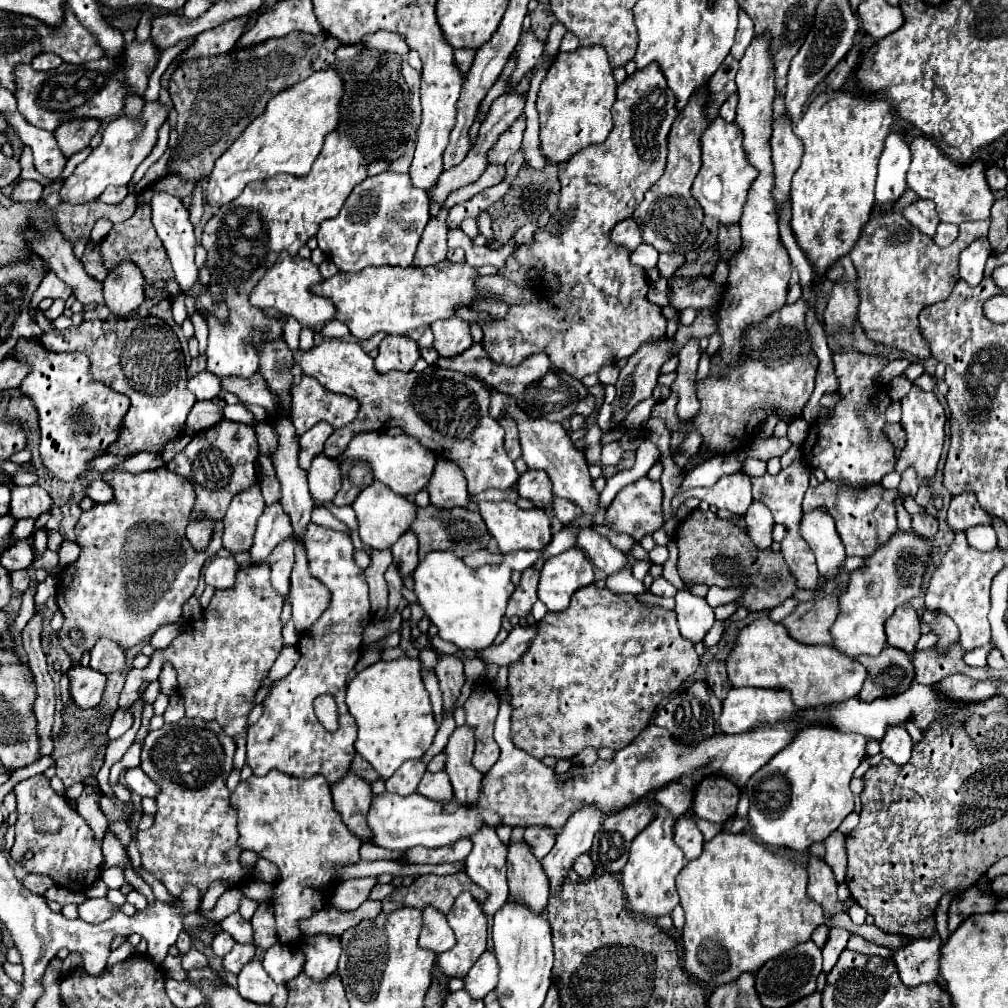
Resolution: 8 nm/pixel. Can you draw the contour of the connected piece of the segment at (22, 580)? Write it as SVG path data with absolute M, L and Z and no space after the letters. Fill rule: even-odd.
M14 571L10 573L10 579L12 579L12 587L20 593L24 593L28 589L28 583L30 583L30 577L28 577L28 571Z

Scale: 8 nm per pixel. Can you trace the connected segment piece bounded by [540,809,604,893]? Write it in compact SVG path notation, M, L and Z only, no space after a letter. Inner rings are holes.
M584 809L568 819L568 825L564 827L564 833L560 833L560 837L556 839L554 849L540 861L550 879L552 893L562 891L562 885L572 871L574 861L590 851L592 839L602 821L604 817L600 817L596 809Z

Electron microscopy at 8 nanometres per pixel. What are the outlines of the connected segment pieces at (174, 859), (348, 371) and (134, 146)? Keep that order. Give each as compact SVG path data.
M184 717L178 723L164 725L158 731L150 731L144 739L142 749L142 769L144 773L160 785L162 793L156 797L158 813L154 825L148 831L136 835L136 845L142 857L142 867L156 875L158 881L170 891L170 895L180 893L184 885L196 885L202 893L216 879L226 879L242 883L250 879L250 869L242 867L238 857L242 849L238 847L238 827L236 827L236 809L230 807L226 779L232 771L232 757L236 743L228 737L216 721L190 719Z
M328 339L312 351L294 353L294 357L302 371L316 377L326 389L350 395L360 403L358 417L350 425L334 429L328 437L324 455L340 457L348 441L360 431L400 427L426 449L454 461L466 475L470 495L478 495L486 489L508 489L518 479L514 463L504 449L504 429L488 415L490 391L478 379L432 365L422 373L380 375L374 369L372 357L364 353L358 343L342 339Z
M148 101L148 103L144 103L144 111L142 111L140 119L134 121L130 115L122 115L122 117L116 117L114 121L110 121L108 127L104 129L102 143L96 149L92 149L88 159L76 167L72 177L68 177L66 183L62 185L62 189L58 191L62 201L72 203L72 205L90 203L96 197L100 197L100 193L108 185L130 183L136 167L152 153L152 149L158 141L158 129L164 125L166 119L168 119L168 107L160 105L160 101Z

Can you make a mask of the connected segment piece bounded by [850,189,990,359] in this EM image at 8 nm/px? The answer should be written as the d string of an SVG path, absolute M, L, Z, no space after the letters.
M906 191L904 197L896 203L896 209L888 213L870 215L864 225L862 237L850 253L850 259L858 271L858 291L860 291L860 307L858 321L868 339L896 347L904 353L914 355L916 359L928 359L930 349L920 335L918 313L936 301L948 299L948 293L960 279L958 275L958 255L972 241L984 239L988 235L990 219L980 223L962 223L956 241L944 249L940 249L932 237L920 233L912 227L902 211L906 205L916 201L918 195L914 191Z

